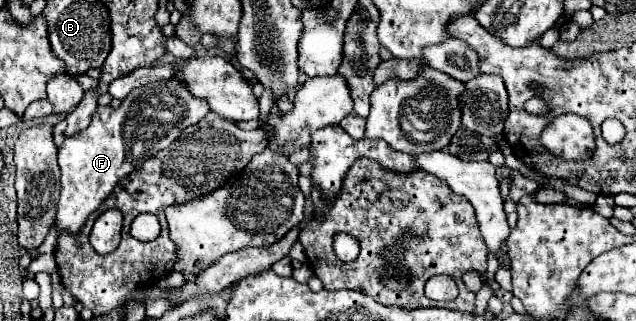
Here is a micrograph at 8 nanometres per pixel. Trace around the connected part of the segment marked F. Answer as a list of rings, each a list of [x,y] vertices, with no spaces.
[[[176,77],[134,89],[118,109],[98,107],[90,127],[68,137],[58,149],[58,165],[62,169],[62,191],[56,213],[58,229],[80,231],[88,215],[110,197],[120,179],[154,155],[152,149],[160,151],[168,147],[186,127],[202,121],[208,111],[208,101],[192,95]]]

